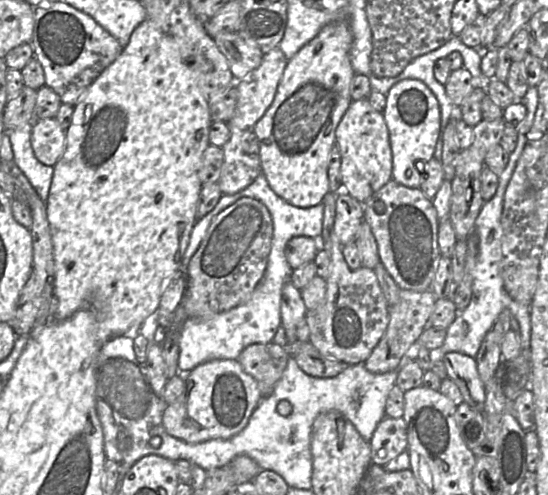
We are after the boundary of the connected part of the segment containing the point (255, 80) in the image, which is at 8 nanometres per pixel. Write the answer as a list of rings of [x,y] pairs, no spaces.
[[[278,46],[272,49],[264,49],[264,56],[260,66],[248,76],[243,78],[242,81],[235,81],[235,86],[238,90],[237,106],[233,117],[227,122],[230,130],[230,138],[222,146],[224,162],[221,169],[220,178],[217,181],[222,195],[232,195],[244,190],[251,185],[257,176],[262,172],[260,146],[255,134],[255,125],[273,103],[279,82],[283,76],[287,63],[288,60]]]

